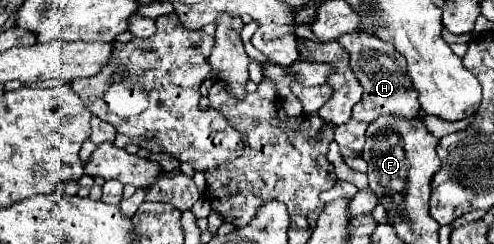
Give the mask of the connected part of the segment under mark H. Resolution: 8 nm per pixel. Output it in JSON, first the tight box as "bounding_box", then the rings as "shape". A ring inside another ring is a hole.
{"bounding_box":[337,34,419,122],"shape":[[[341,34],[337,42],[349,52],[349,66],[357,80],[363,86],[363,98],[353,108],[353,118],[359,122],[373,122],[383,114],[399,114],[403,118],[417,118],[419,110],[419,92],[413,90],[411,78],[407,76],[405,58],[395,52],[389,42],[381,42],[371,34]]]}

